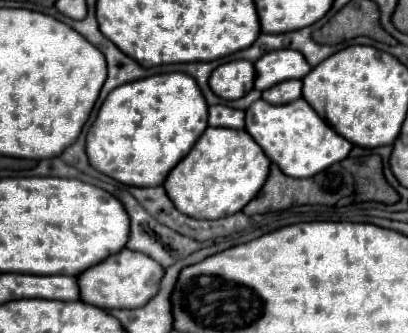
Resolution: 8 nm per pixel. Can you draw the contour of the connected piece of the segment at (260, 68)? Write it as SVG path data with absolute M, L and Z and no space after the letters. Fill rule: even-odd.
M289 48L267 52L253 66L255 66L255 88L261 92L283 80L303 78L311 70L303 54Z

